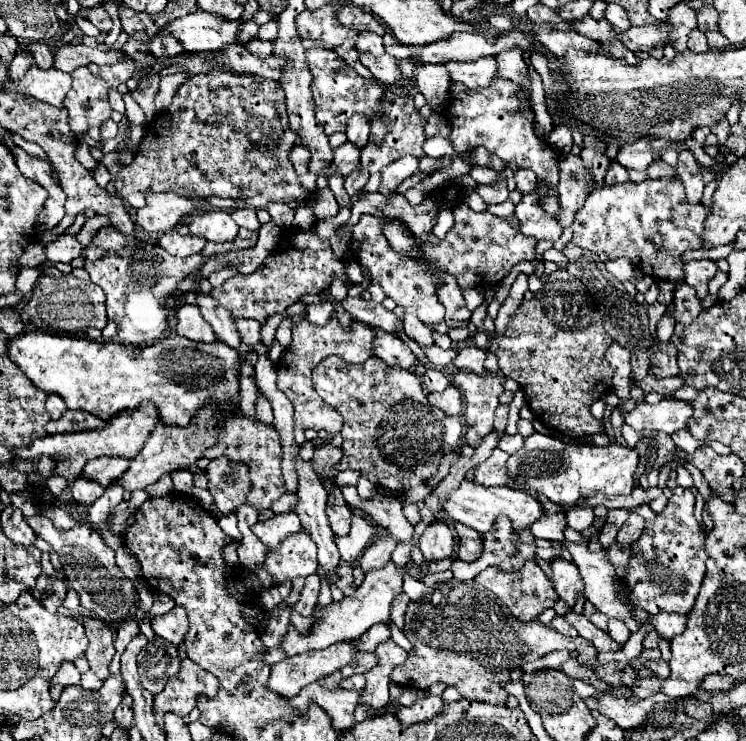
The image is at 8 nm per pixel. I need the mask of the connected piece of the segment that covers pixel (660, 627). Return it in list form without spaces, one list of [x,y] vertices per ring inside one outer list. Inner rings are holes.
[[[660,612],[656,616],[650,616],[650,620],[644,620],[644,622],[650,622],[662,638],[670,640],[678,634],[684,632],[684,626],[686,626],[686,616],[678,616],[678,614],[666,614],[666,612]]]

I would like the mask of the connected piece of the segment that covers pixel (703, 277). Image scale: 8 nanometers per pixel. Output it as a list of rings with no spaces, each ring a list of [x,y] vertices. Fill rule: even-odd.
[[[694,260],[686,262],[684,266],[684,282],[692,286],[698,294],[698,298],[704,298],[708,294],[708,282],[716,274],[718,266],[714,260]]]

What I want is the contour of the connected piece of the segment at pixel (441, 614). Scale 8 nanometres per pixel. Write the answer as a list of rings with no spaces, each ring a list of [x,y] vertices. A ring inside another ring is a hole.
[[[452,578],[428,588],[418,602],[408,604],[404,634],[412,642],[414,652],[408,654],[404,664],[392,670],[392,682],[416,690],[428,690],[432,684],[444,682],[456,688],[466,700],[492,702],[494,706],[506,704],[508,692],[504,686],[508,684],[508,674],[526,660],[554,650],[576,652],[580,664],[596,664],[598,656],[592,642],[580,636],[568,638],[540,622],[520,622],[508,612],[502,600],[476,580],[460,582]]]

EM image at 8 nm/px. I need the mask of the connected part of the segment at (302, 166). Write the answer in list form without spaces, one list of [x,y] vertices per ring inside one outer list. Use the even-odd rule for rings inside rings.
[[[292,146],[290,150],[290,162],[296,170],[296,174],[304,174],[308,166],[308,152],[302,146]]]

